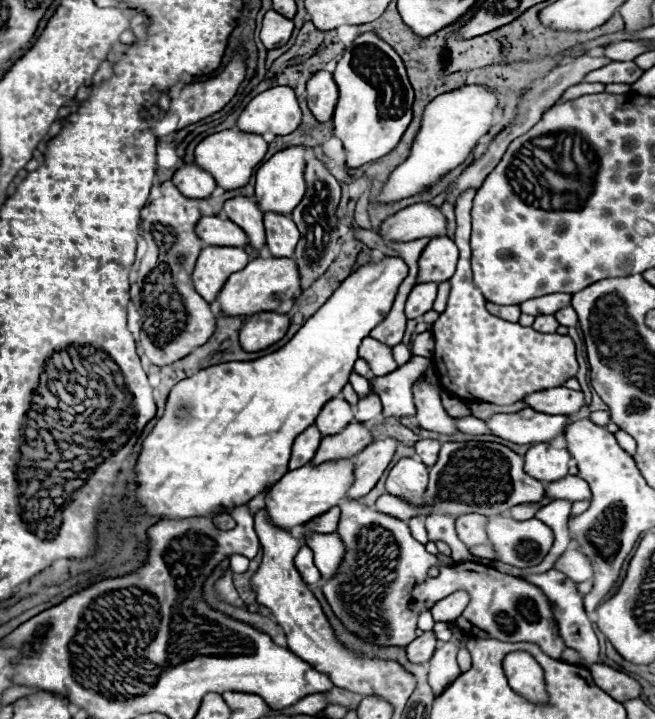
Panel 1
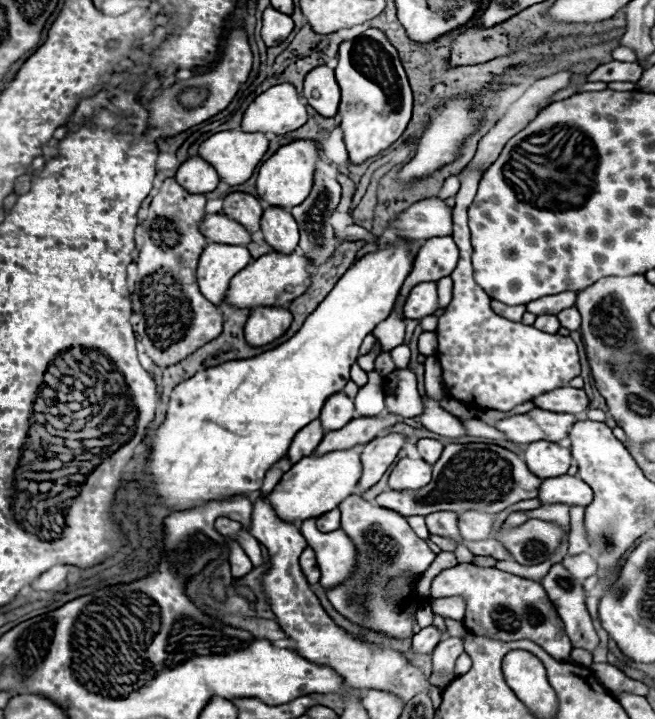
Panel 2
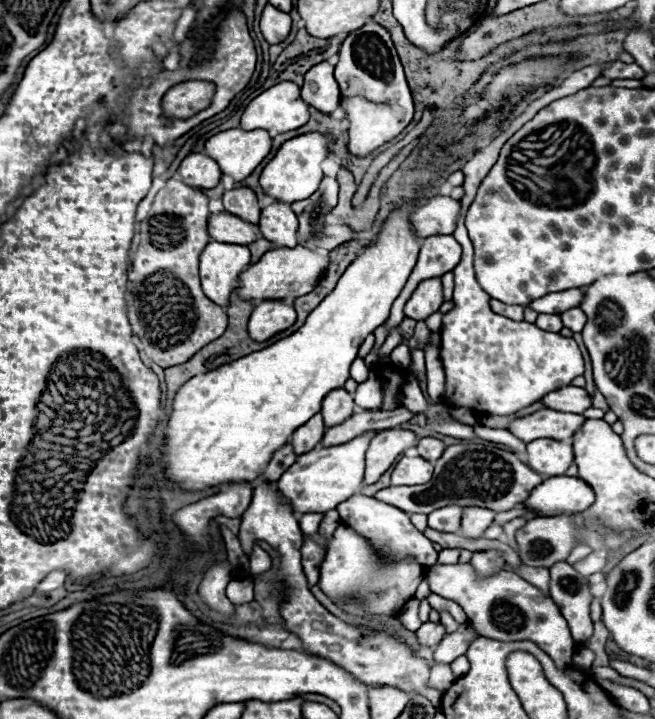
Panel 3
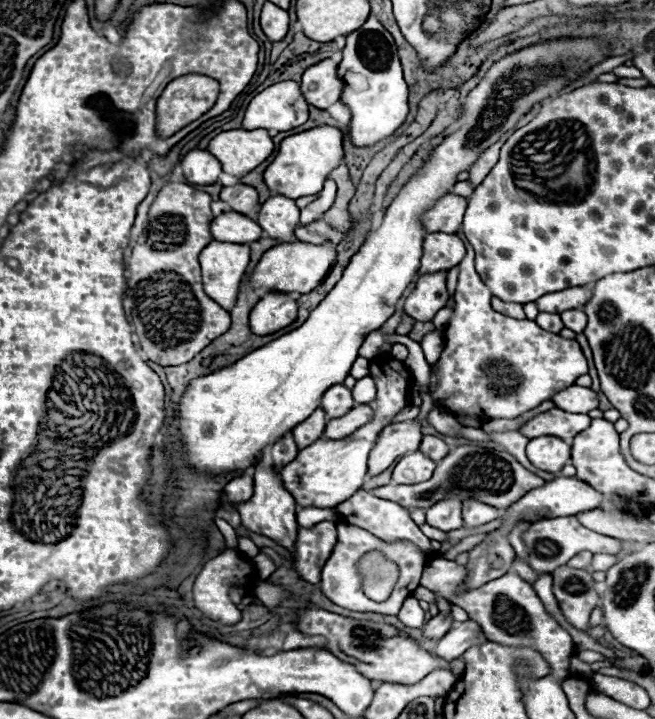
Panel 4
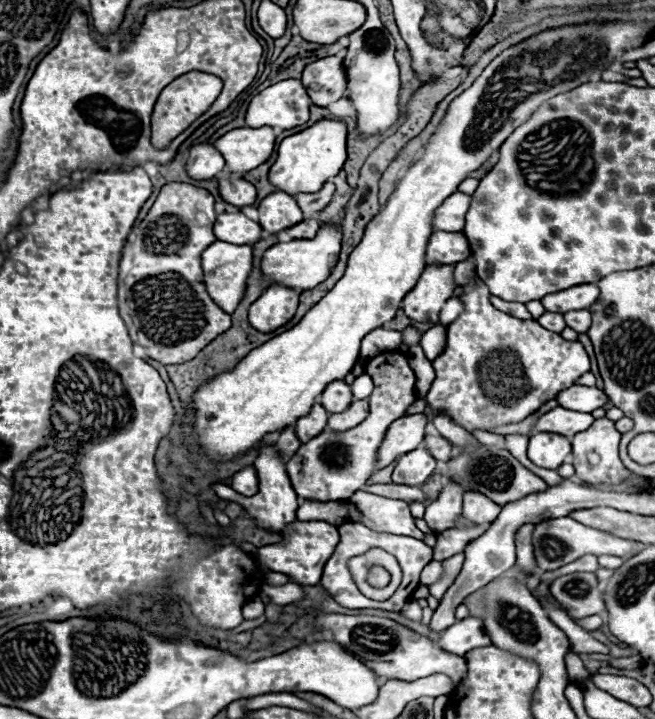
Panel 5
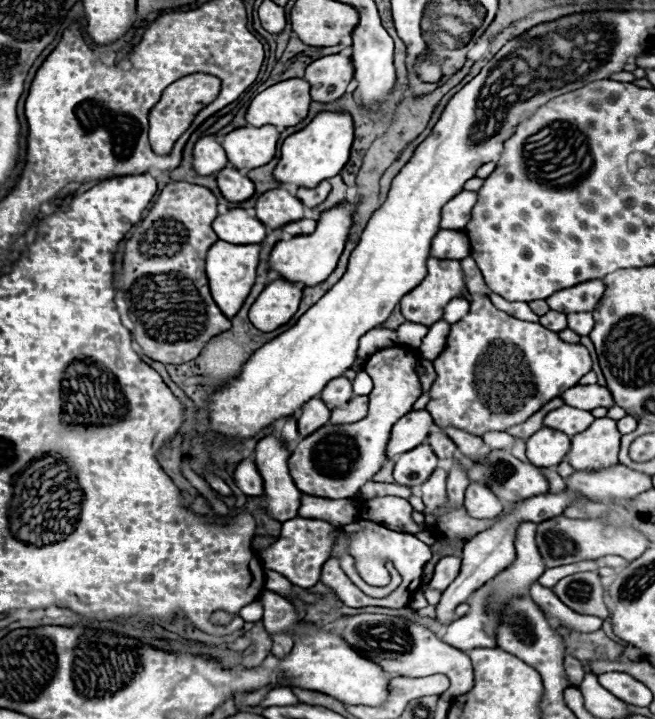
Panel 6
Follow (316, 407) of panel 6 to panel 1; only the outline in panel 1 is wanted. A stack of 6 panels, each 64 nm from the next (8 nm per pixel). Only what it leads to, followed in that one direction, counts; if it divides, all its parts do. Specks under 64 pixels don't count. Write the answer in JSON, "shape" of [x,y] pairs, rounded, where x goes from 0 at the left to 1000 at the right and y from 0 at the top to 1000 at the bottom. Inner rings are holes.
{"shape":[[[470,592],[461,604],[455,604],[455,609],[446,618],[446,631],[443,631],[440,651],[449,654],[452,648],[461,648],[470,640],[476,640],[482,626],[485,626],[489,612],[492,612],[492,604],[485,604],[482,592]]]}

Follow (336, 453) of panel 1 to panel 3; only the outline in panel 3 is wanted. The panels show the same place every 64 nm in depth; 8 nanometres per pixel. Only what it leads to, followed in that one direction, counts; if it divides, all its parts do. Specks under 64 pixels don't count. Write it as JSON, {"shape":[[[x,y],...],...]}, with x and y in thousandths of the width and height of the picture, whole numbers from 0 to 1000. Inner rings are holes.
{"shape":[[[605,567],[598,573],[583,573],[583,570],[547,570],[540,573],[534,581],[528,581],[528,587],[516,590],[516,592],[504,592],[495,601],[495,609],[489,612],[492,620],[513,620],[513,618],[525,618],[534,615],[537,609],[550,606],[559,598],[589,598],[589,595],[602,595],[608,590],[623,587],[632,579],[632,573],[620,570],[620,567]]]}

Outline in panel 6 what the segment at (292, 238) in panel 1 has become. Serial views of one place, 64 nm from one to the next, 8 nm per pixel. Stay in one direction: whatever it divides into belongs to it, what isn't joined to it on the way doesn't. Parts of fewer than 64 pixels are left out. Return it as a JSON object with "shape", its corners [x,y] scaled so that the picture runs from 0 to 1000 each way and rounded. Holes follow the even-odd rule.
{"shape":[[[418,261],[403,267],[391,278],[388,292],[394,306],[406,312],[412,320],[431,317],[437,309],[449,309],[464,300],[461,281],[434,261]]]}

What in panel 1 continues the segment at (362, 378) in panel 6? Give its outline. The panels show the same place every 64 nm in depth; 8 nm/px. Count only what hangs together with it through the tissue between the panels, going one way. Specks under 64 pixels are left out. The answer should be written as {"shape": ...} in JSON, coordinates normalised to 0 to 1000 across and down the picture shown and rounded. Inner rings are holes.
{"shape":[[[565,537],[565,548],[559,554],[550,554],[544,562],[544,587],[571,587],[583,576],[583,562],[577,548],[571,548],[571,540]]]}

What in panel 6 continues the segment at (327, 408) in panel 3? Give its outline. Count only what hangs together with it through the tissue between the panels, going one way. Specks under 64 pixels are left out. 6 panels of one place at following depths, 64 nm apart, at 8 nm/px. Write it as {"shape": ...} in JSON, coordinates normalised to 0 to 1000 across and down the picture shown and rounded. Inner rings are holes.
{"shape":[[[516,523],[516,526],[504,529],[504,531],[495,537],[492,548],[489,548],[489,554],[498,559],[498,565],[501,565],[504,570],[525,565],[528,559],[534,559],[537,551],[540,551],[540,548],[537,548],[537,531],[534,531],[531,526],[525,526],[525,523]]]}

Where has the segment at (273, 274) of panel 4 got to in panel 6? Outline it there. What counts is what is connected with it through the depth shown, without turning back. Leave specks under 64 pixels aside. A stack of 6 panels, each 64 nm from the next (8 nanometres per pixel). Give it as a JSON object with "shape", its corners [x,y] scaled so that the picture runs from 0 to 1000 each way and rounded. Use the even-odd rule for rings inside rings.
{"shape":[[[522,281],[513,284],[504,292],[495,292],[482,309],[482,320],[476,325],[464,325],[464,328],[449,328],[446,334],[431,334],[418,342],[415,353],[412,353],[412,373],[421,376],[431,387],[443,389],[443,392],[461,392],[464,398],[479,398],[492,389],[498,389],[504,384],[504,378],[510,376],[510,370],[516,367],[516,359],[528,342],[528,331],[531,331],[531,320],[537,314],[537,303],[547,292],[547,281]]]}

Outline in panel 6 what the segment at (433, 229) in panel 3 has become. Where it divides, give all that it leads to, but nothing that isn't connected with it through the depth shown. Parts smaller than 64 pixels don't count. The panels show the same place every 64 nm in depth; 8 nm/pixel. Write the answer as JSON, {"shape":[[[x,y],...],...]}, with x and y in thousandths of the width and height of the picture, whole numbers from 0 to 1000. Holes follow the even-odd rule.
{"shape":[[[705,264],[696,275],[690,275],[678,289],[675,289],[675,317],[690,317],[690,320],[705,320],[718,309],[718,292],[730,281],[730,267],[715,267]]]}

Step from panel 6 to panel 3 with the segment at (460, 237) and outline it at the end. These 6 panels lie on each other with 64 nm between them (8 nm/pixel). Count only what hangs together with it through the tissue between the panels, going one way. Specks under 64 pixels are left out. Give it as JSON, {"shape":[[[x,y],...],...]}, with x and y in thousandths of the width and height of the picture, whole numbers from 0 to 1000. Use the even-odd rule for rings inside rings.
{"shape":[[[666,325],[666,328],[653,328],[653,331],[647,331],[647,337],[644,337],[644,348],[641,348],[641,356],[638,356],[638,367],[635,367],[632,378],[626,381],[626,387],[623,387],[623,392],[620,392],[620,398],[617,398],[614,409],[605,414],[605,420],[602,420],[602,426],[598,426],[598,437],[595,437],[592,448],[589,448],[589,451],[583,451],[583,453],[571,462],[571,467],[574,469],[573,481],[569,487],[554,498],[562,512],[568,512],[576,503],[579,498],[579,485],[586,477],[586,473],[589,473],[589,465],[592,465],[598,456],[605,456],[605,453],[617,445],[617,434],[614,434],[614,428],[617,428],[620,417],[626,414],[626,409],[635,403],[638,392],[653,389],[653,387],[669,387],[669,384],[678,384],[681,378],[687,378],[687,376],[693,376],[693,373],[699,370],[702,359],[705,359],[705,342],[693,334],[693,328],[687,328],[687,325]]]}

